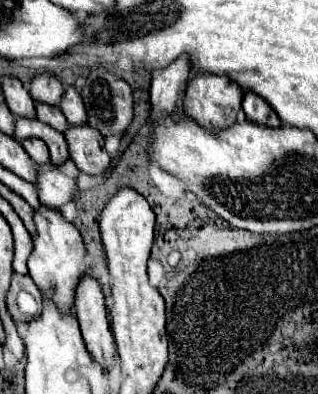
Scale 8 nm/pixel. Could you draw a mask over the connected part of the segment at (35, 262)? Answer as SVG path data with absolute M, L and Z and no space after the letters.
M41 206L35 212L35 226L37 226L37 238L33 240L35 248L29 258L29 276L39 286L43 294L51 292L51 300L57 304L61 312L73 312L75 310L75 290L79 278L89 274L89 268L85 264L85 244L79 234L79 230L63 220L63 216L51 208Z

